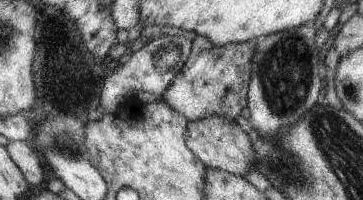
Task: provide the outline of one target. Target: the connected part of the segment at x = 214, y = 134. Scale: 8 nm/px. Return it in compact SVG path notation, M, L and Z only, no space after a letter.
M217 114L190 120L186 130L187 146L202 159L207 168L217 168L235 175L245 175L255 164L255 149L250 138L251 135L245 133L236 121Z

